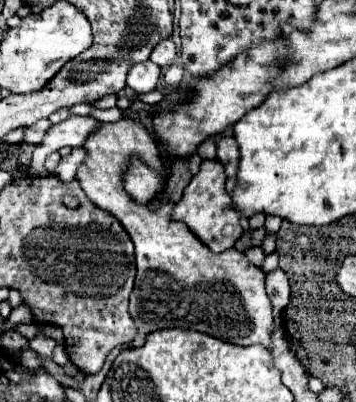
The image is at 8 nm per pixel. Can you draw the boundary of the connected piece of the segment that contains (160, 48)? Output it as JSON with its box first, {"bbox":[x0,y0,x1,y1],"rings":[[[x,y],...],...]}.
{"bbox":[150,39,176,67],"rings":[[[172,39],[160,41],[160,43],[154,47],[152,55],[150,55],[150,59],[152,59],[156,65],[160,65],[160,67],[172,65],[172,63],[174,63],[174,57],[176,57],[176,49],[174,49]]]}

